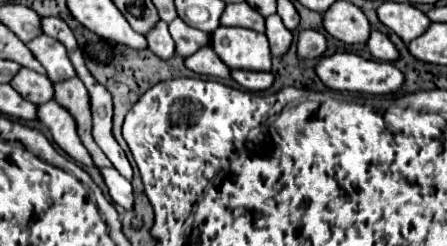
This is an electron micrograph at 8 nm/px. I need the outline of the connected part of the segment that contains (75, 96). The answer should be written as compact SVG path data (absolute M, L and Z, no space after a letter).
M78 77L72 79L64 79L60 83L54 83L54 101L60 103L62 107L66 107L66 111L74 117L76 121L76 131L84 143L84 147L88 149L88 153L94 159L96 167L110 167L112 163L108 161L108 157L100 151L100 147L96 145L96 141L92 139L92 115L90 115L90 97L88 91L84 87L84 83Z

